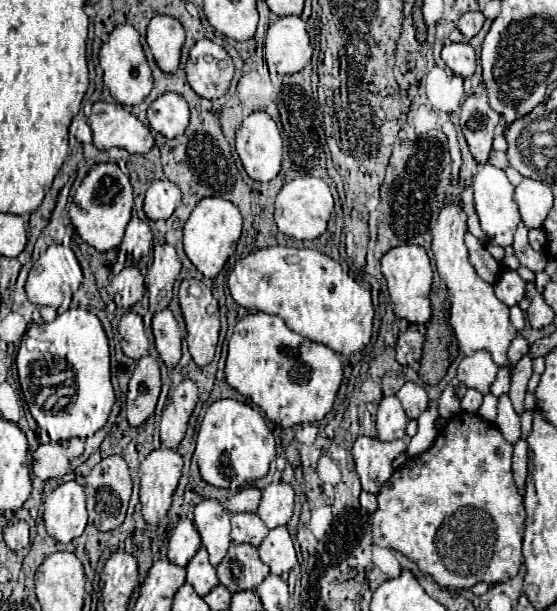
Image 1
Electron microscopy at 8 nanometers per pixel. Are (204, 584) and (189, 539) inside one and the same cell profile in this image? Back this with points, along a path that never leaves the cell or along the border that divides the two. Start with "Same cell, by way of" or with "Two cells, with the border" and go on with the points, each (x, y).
Two cells, with the border (186, 568), (186, 566), (190, 563), (190, 560), (192, 560), (192, 558), (196, 555), (196, 552), (198, 552), (198, 550), (202, 547)

